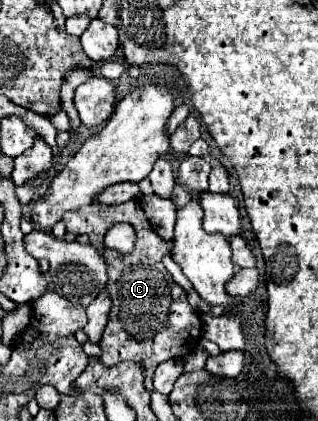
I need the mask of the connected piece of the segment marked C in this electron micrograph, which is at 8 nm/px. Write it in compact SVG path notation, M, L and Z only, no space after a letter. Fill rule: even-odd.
M127 201L119 205L93 203L79 211L67 211L63 223L73 235L89 235L91 245L101 251L107 263L107 291L111 295L111 313L109 323L99 341L101 357L99 361L107 367L113 367L121 361L143 363L147 375L151 377L155 367L167 359L183 359L195 351L201 339L201 319L199 313L187 303L187 293L181 285L173 281L169 271L163 265L163 257L173 251L173 241L165 241L155 233L153 225L145 217L139 201ZM115 223L131 223L137 229L137 243L133 253L121 255L113 249L105 249L103 235Z

